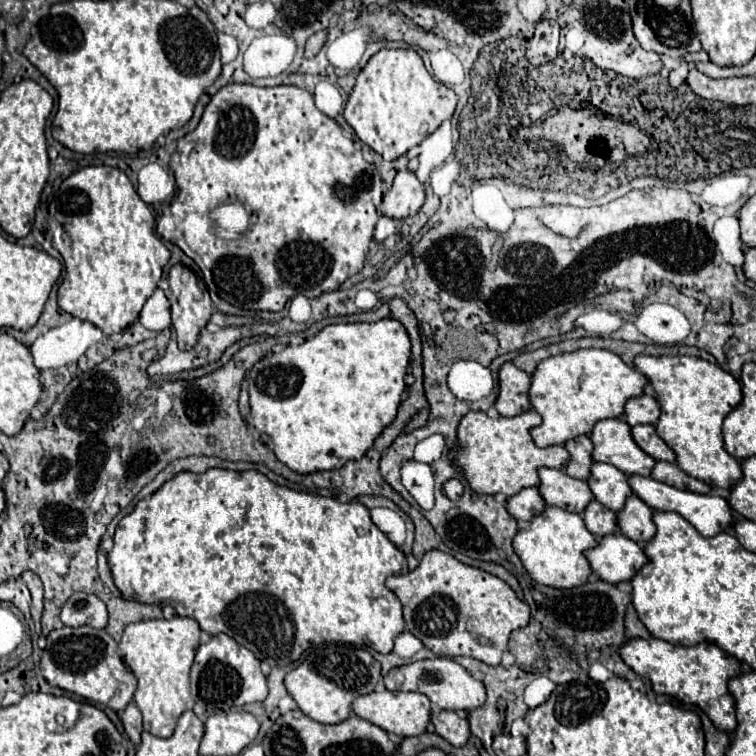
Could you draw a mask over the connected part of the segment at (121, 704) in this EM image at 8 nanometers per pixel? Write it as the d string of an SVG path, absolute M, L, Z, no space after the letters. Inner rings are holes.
M63 626L61 630L53 630L47 636L39 668L51 686L59 686L91 702L105 704L115 712L121 712L133 700L137 690L137 678L117 654L117 642L105 630L95 630L91 626Z

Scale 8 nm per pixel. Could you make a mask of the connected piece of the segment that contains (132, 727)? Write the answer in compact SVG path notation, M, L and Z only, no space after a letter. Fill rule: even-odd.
M131 702L123 712L121 712L121 722L125 726L125 732L129 736L129 740L139 746L141 744L141 732L143 732L143 726L141 726L141 712L137 708L135 702Z

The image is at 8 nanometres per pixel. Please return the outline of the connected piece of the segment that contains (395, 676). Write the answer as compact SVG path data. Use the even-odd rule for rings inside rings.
M437 656L431 660L417 660L399 668L393 668L385 678L387 690L405 690L405 692L421 692L425 694L435 708L441 710L475 710L481 708L487 694L481 680L475 680L461 664L457 664L453 658Z

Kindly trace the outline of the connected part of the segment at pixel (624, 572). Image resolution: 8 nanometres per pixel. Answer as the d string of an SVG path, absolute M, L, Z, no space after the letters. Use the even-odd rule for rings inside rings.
M621 532L601 538L595 548L585 552L585 556L591 562L593 572L597 572L609 584L631 580L631 576L635 576L635 572L647 564L643 548L635 540L625 538Z

